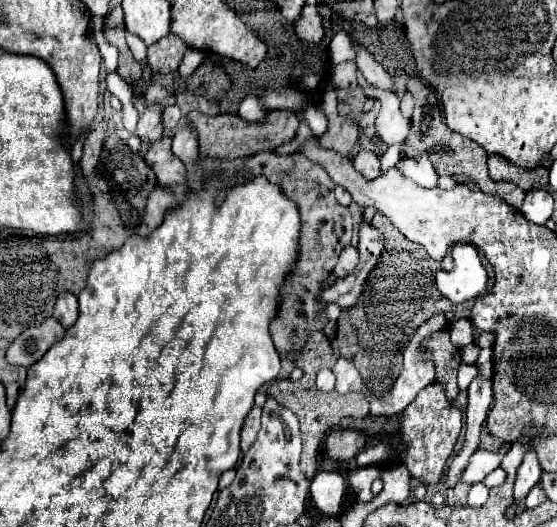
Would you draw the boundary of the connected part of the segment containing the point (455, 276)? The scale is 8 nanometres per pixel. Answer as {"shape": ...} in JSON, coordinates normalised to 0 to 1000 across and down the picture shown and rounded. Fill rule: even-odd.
{"shape":[[[819,463],[808,482],[813,509],[785,514],[781,537],[786,550],[811,573],[865,562],[873,554],[876,524],[855,471],[844,463]]]}

